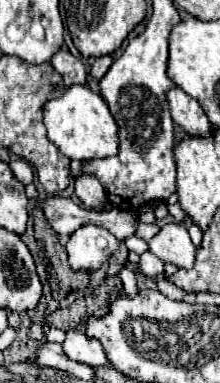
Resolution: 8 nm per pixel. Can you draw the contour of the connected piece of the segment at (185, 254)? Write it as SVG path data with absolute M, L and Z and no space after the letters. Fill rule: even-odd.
M165 224L149 240L149 250L161 260L171 262L179 268L191 268L195 262L195 246L183 224Z

